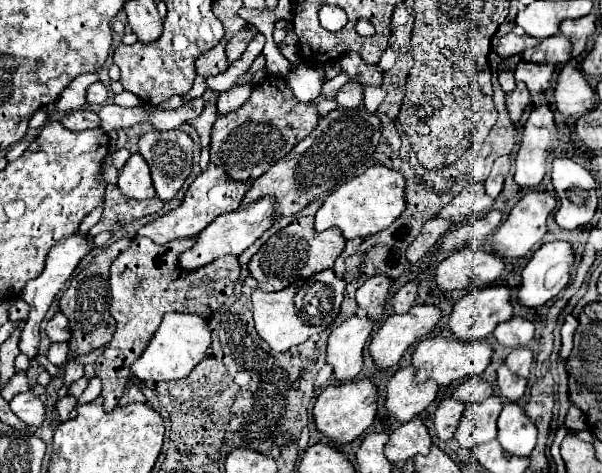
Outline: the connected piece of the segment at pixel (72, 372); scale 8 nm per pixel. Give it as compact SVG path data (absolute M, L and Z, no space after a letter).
M72 357L72 359L68 361L68 365L66 365L66 387L70 387L70 383L76 381L76 379L80 379L82 375L84 375L82 363L78 363L78 359Z

